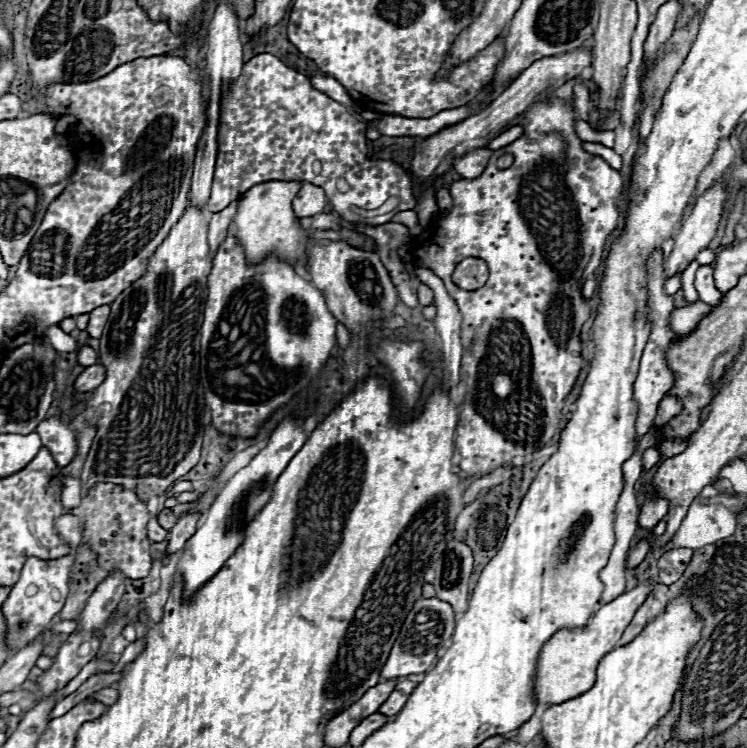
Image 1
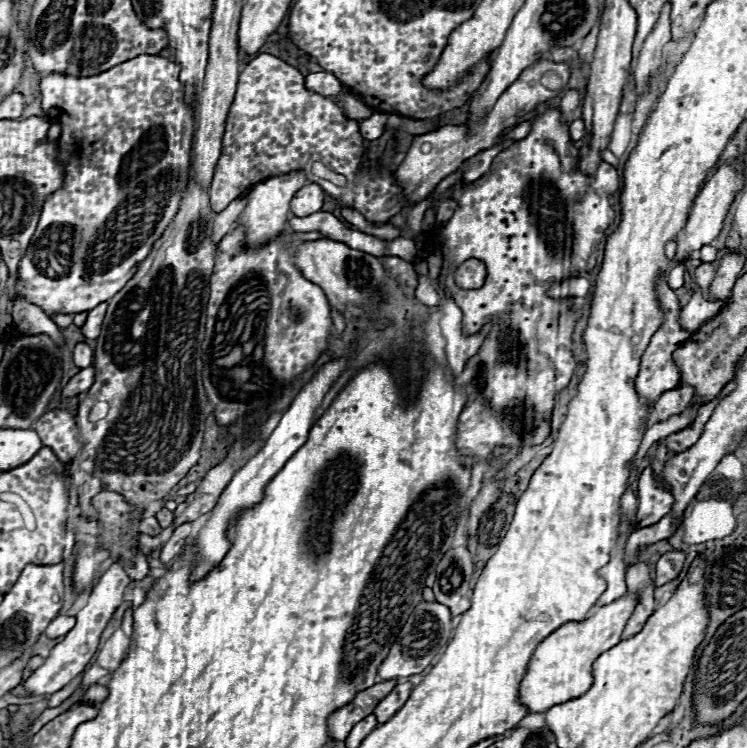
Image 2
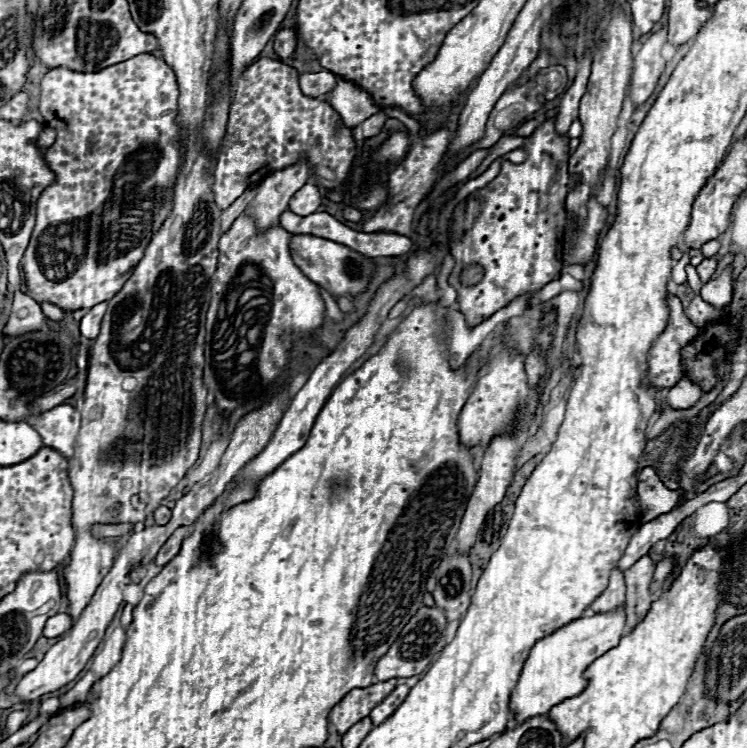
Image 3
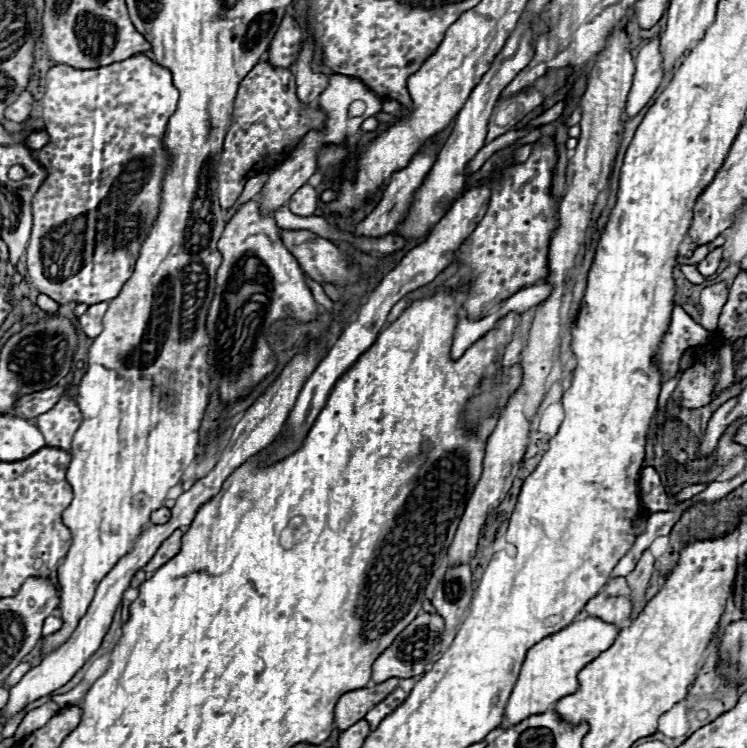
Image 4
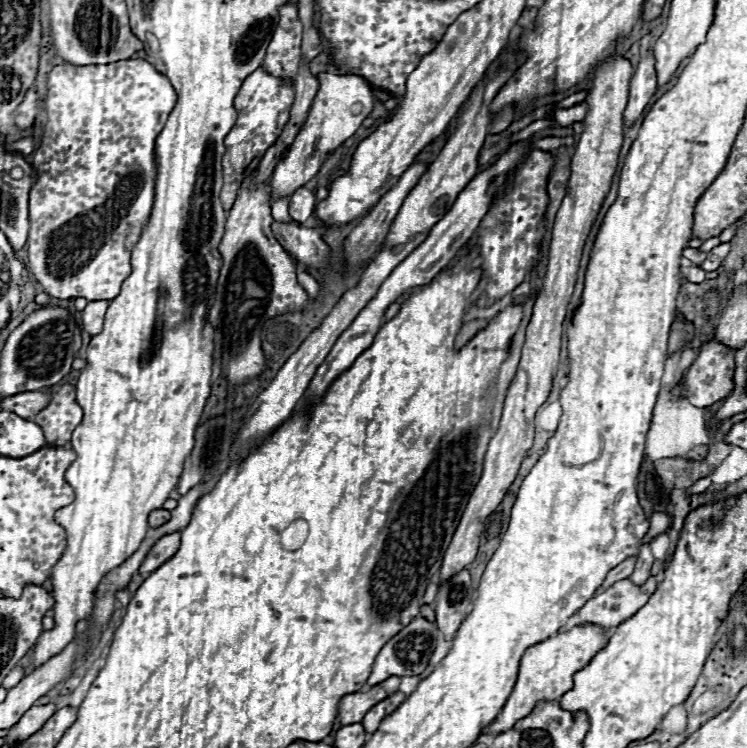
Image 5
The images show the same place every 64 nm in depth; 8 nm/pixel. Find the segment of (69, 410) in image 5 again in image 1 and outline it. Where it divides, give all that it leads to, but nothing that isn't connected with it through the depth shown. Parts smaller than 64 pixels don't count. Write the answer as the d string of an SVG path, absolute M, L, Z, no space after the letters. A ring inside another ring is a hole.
M48 418L38 424L36 432L42 438L42 444L52 452L56 464L60 468L68 466L72 458L76 456L76 434L74 430L64 422L64 418Z

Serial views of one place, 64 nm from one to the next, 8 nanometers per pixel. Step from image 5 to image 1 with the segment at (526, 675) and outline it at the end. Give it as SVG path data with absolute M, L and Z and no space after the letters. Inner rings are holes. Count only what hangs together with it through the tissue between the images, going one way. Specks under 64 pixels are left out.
M644 580L636 588L624 592L616 600L604 604L582 630L560 630L554 634L542 648L536 668L536 700L538 704L562 704L564 700L572 700L572 696L580 696L592 688L596 682L596 664L616 646L624 628L632 622L636 608L644 604L644 600L654 592L654 582Z

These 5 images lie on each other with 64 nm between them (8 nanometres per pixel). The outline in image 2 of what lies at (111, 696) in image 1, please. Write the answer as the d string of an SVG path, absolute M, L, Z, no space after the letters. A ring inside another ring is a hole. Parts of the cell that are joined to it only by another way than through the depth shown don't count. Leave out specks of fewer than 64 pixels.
M94 684L86 694L84 694L84 700L86 702L92 702L92 704L100 704L108 698L108 688L102 686L102 684Z

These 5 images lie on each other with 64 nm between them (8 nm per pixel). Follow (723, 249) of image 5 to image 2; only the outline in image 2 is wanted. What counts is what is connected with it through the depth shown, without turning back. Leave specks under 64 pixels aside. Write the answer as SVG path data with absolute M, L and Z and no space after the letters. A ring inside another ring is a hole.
M714 262L700 264L694 274L696 274L696 284L698 284L700 290L702 290L702 296L704 296L706 300L714 302L714 298L710 296L710 284L712 284L712 280L714 280Z

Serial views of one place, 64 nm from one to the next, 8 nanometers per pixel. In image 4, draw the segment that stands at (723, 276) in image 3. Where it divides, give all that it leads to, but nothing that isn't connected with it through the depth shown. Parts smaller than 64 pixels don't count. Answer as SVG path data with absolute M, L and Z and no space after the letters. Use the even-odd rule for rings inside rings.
M718 282L718 284L712 284L712 286L702 290L700 304L702 304L704 312L702 312L700 324L706 330L712 332L718 328L718 316L720 316L722 306L726 304L726 300L728 300L728 284L726 282Z

